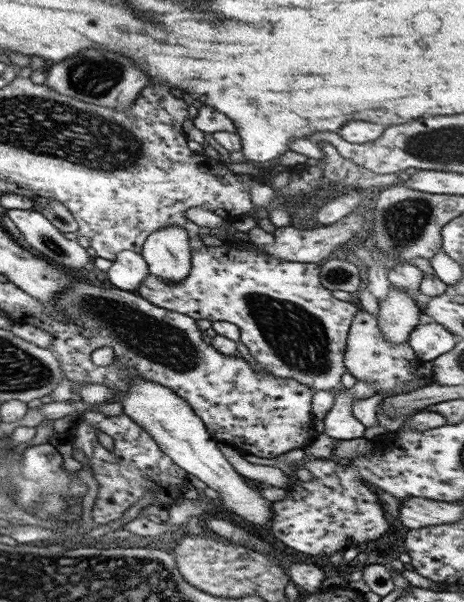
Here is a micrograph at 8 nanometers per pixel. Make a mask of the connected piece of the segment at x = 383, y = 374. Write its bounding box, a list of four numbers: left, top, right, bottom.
[343,307,421,395]

